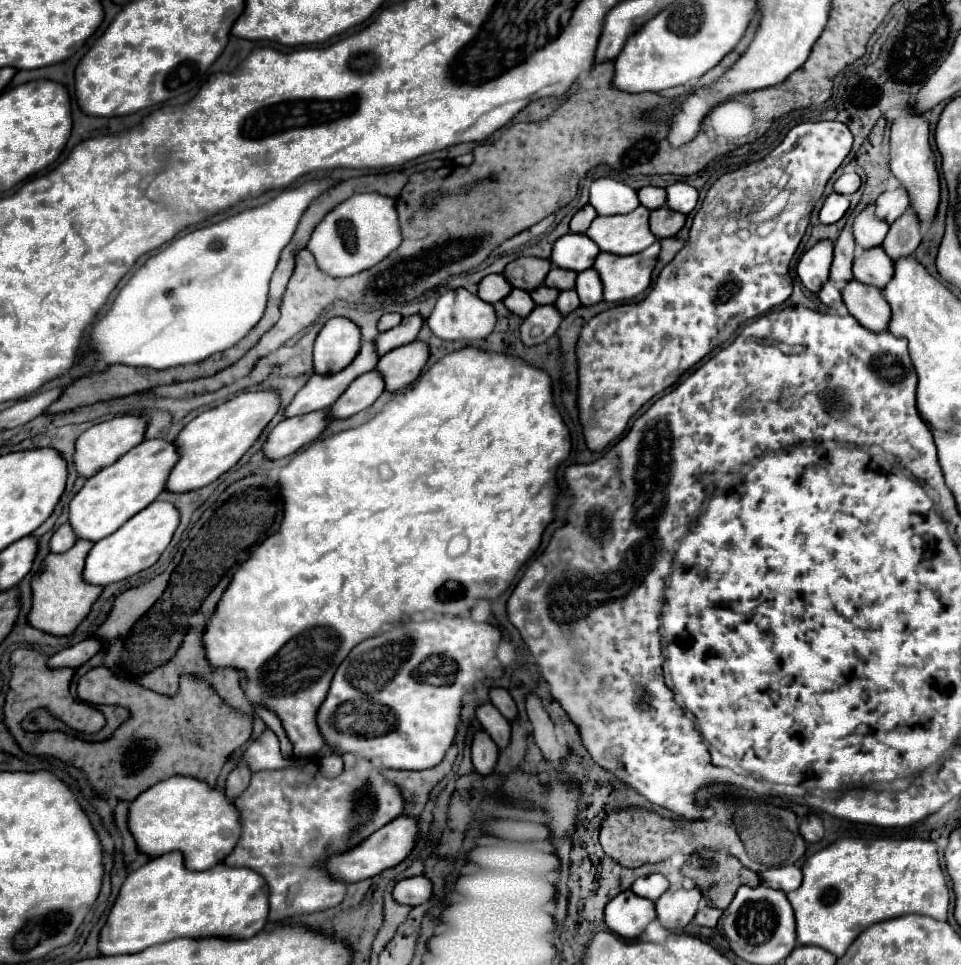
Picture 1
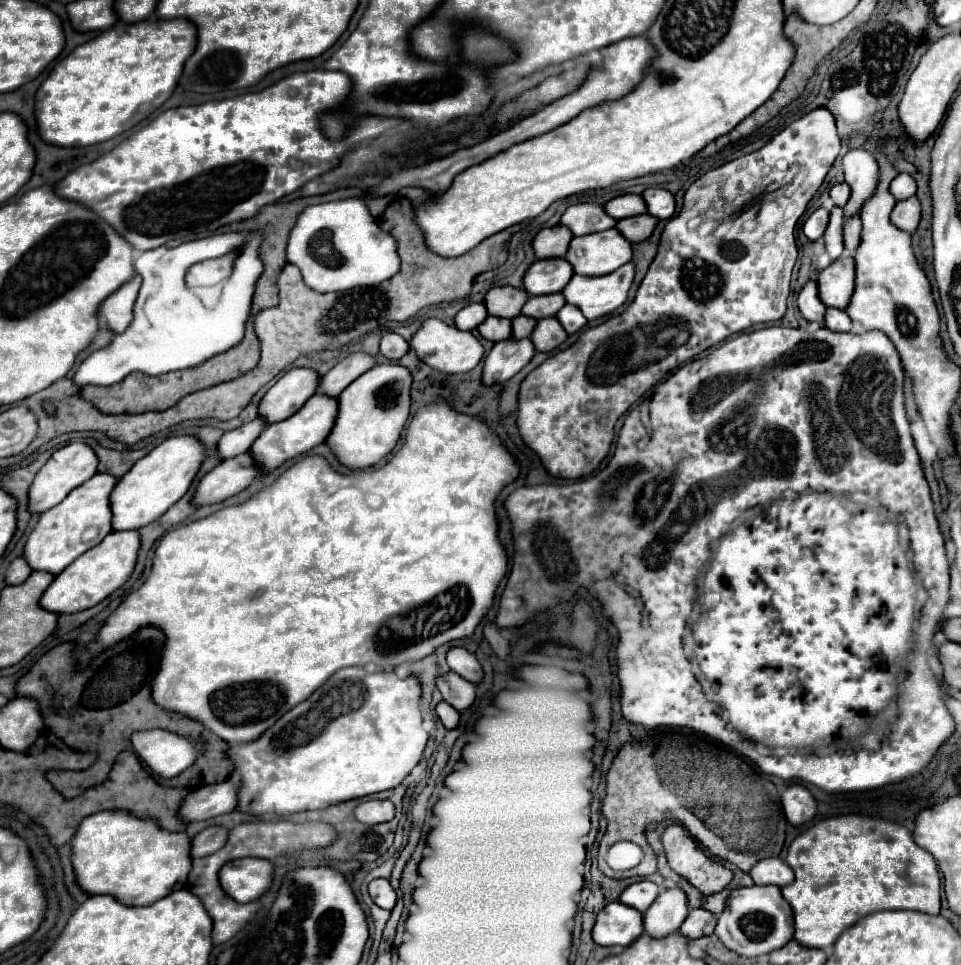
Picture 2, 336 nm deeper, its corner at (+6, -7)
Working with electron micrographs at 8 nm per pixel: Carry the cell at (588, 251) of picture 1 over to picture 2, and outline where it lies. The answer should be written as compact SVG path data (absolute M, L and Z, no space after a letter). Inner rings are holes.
M565 258L535 260L523 278L523 288L531 296L561 292L573 276L573 266Z

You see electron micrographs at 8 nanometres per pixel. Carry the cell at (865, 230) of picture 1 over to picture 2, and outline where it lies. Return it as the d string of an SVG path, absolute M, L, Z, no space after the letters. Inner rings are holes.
M863 148L849 150L843 158L845 182L851 186L851 198L843 206L845 218L861 212L861 206L875 194L879 186L879 166L877 160Z

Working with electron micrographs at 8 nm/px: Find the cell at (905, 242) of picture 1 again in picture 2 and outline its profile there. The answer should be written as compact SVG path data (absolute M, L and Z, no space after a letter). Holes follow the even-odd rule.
M917 196L895 204L895 208L891 212L891 222L899 230L905 230L905 232L913 234L917 230L919 222L921 222L921 206L919 206Z

